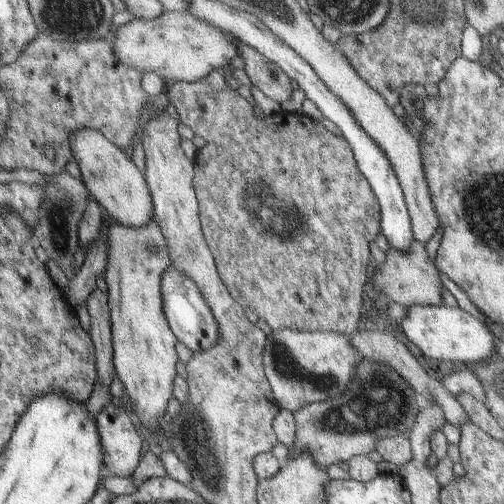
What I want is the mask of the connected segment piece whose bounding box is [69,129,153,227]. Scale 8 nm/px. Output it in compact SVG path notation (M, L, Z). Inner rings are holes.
M83 129L69 137L69 148L73 153L73 160L80 170L80 179L86 186L88 193L96 203L122 225L138 227L144 225L152 214L152 197L141 172L129 162L129 158L107 142L99 132Z

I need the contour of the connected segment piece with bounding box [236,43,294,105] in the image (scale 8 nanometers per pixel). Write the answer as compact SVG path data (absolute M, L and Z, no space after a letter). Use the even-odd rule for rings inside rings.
M243 43L236 44L236 54L243 62L242 69L252 87L270 98L273 104L277 105L294 95L287 72L282 71L264 55Z

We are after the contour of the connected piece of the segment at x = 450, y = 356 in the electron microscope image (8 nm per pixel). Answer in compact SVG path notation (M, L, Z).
M411 305L406 307L406 315L398 325L399 329L405 334L406 339L420 350L420 353L431 363L440 360L449 360L450 363L474 363L479 360L489 359L494 352L493 332L487 332L487 328L473 318L471 314L459 309L459 307L449 307L441 305Z

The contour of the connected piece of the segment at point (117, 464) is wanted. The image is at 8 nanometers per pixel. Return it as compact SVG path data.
M113 401L108 402L99 414L95 416L97 420L97 430L102 449L104 450L103 464L110 470L110 475L115 476L131 476L138 465L139 450L141 450L141 440L137 432L131 425L131 420L125 414L125 406L122 403Z

